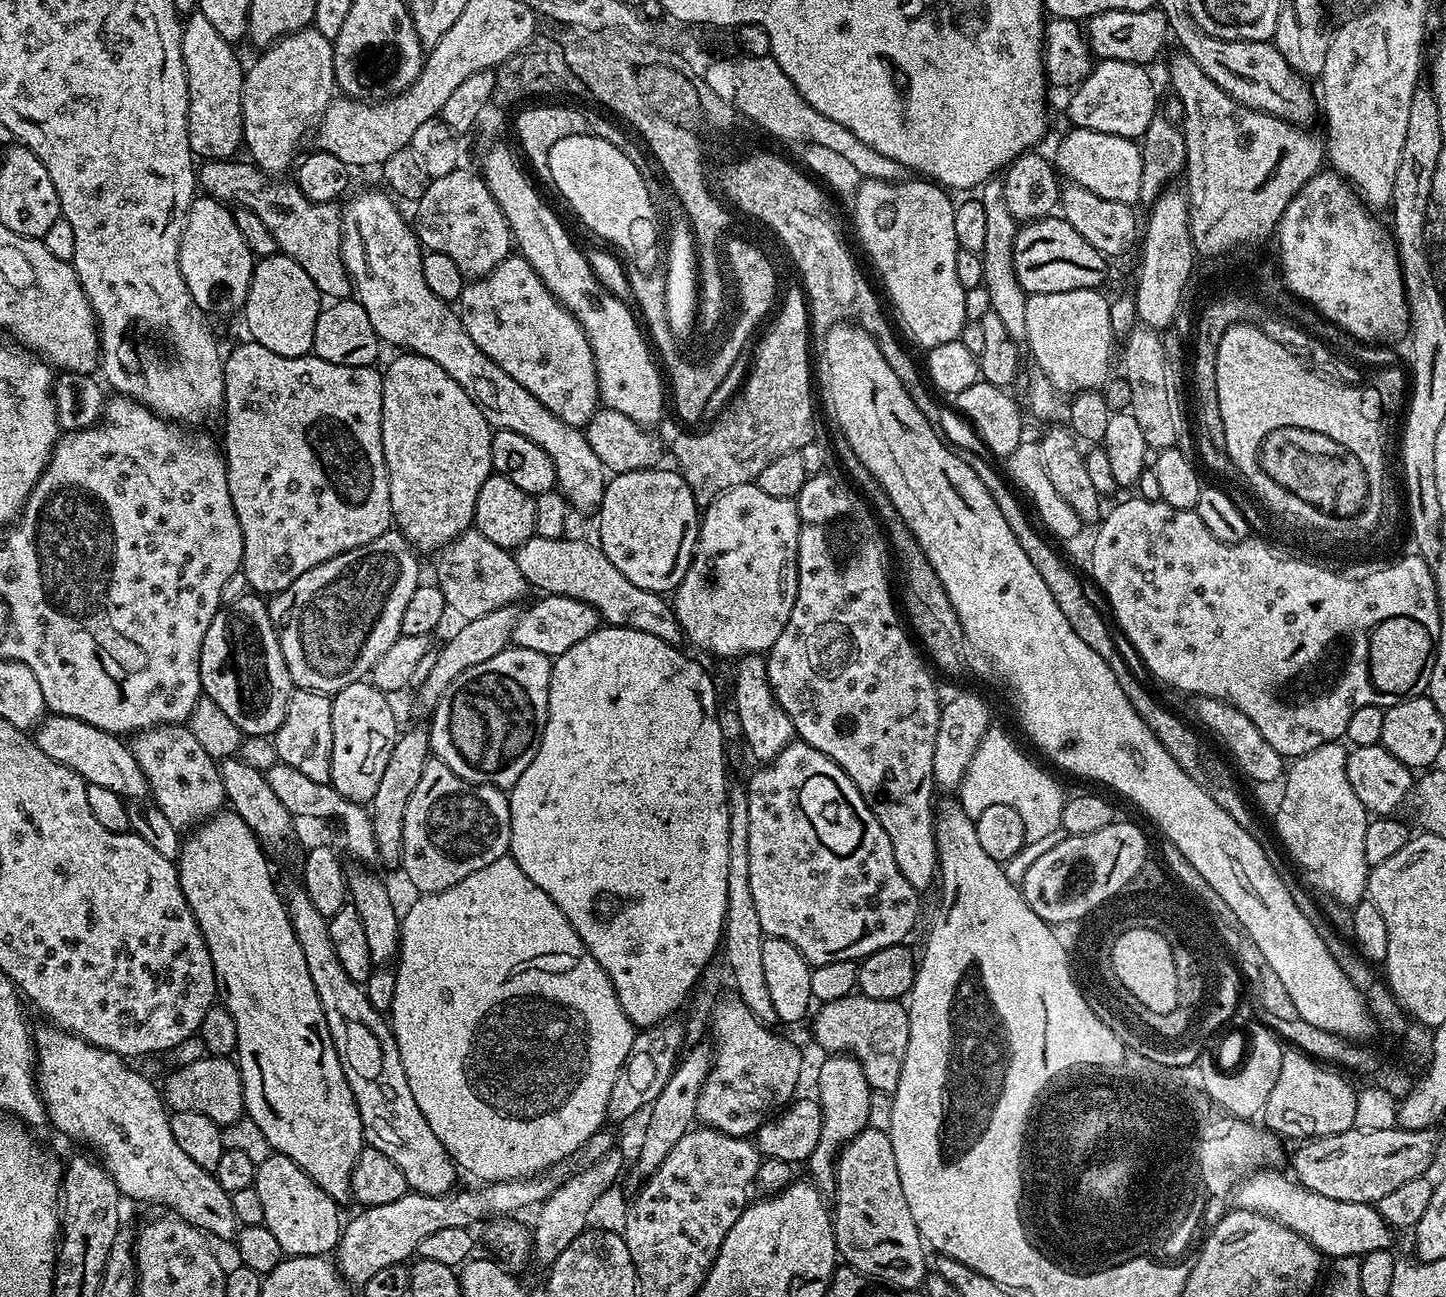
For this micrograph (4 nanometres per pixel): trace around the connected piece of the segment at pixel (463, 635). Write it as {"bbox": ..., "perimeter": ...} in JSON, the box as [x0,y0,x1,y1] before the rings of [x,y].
{"bbox":[415,606,517,714],"perimeter":[[[509,606],[494,610],[490,614],[482,614],[482,618],[461,623],[461,628],[445,642],[444,649],[436,652],[437,661],[430,676],[426,682],[422,682],[415,693],[415,707],[420,712],[424,711],[424,714],[431,713],[452,681],[458,678],[458,674],[470,670],[470,666],[479,666],[482,662],[487,662],[489,658],[494,658],[494,654],[509,647],[512,644],[512,631],[516,625],[517,615],[517,609]]]}

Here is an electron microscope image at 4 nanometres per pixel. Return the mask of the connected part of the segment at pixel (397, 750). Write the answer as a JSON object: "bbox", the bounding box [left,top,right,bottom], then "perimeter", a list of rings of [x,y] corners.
{"bbox":[369,727,431,867],"perimeter":[[[409,727],[403,731],[396,740],[394,750],[391,751],[390,759],[386,762],[385,773],[378,782],[377,793],[369,801],[371,811],[371,822],[374,826],[374,838],[376,842],[376,853],[379,863],[386,866],[397,867],[401,858],[402,827],[405,822],[405,808],[422,778],[422,771],[425,770],[425,762],[431,755],[431,735],[424,727]]]}

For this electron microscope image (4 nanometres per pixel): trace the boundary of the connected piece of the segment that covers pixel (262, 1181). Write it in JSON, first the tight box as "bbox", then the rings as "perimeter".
{"bbox":[254,1154,342,1257],"perimeter":[[[273,1154],[267,1156],[266,1159],[256,1165],[256,1179],[254,1187],[258,1192],[259,1201],[262,1202],[262,1209],[264,1213],[263,1224],[268,1227],[270,1234],[274,1234],[274,1239],[277,1240],[278,1246],[282,1246],[285,1257],[289,1256],[328,1256],[329,1253],[335,1249],[336,1245],[340,1242],[340,1233],[342,1231],[342,1219],[340,1220],[340,1208],[341,1205],[337,1201],[330,1198],[330,1194],[326,1194],[326,1190],[322,1190],[322,1186],[318,1186],[318,1182],[314,1182],[314,1178],[310,1178],[310,1174],[306,1174],[306,1170],[302,1170],[297,1164],[290,1158],[281,1156],[279,1154]]]}

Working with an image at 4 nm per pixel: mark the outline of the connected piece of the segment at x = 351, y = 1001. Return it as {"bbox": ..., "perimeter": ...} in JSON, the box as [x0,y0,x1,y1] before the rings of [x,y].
{"bbox":[286,886,457,1196],"perimeter":[[[296,886],[289,896],[287,893],[286,903],[298,946],[302,946],[302,954],[306,958],[306,970],[310,970],[314,990],[318,990],[322,1014],[326,1014],[330,1038],[334,1038],[346,1082],[362,1118],[365,1145],[382,1150],[382,1154],[386,1154],[386,1158],[402,1170],[411,1191],[422,1196],[449,1195],[457,1187],[457,1165],[446,1146],[438,1142],[438,1134],[430,1130],[430,1122],[426,1122],[422,1110],[418,1110],[414,1094],[410,1094],[410,1082],[406,1082],[406,1070],[398,1054],[398,1042],[392,1033],[391,1023],[385,1013],[370,1006],[370,998],[363,987],[354,983],[342,962],[338,962],[334,942],[330,942],[328,917],[318,914],[306,890]]]}

